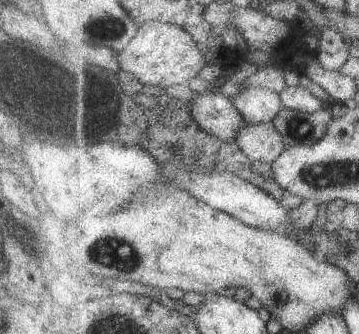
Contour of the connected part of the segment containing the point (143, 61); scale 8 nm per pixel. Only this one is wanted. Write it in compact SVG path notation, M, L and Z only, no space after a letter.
M147 21L140 26L126 49L118 54L121 70L132 73L143 85L162 88L187 85L190 78L211 77L212 74L195 39L182 27L173 23Z

